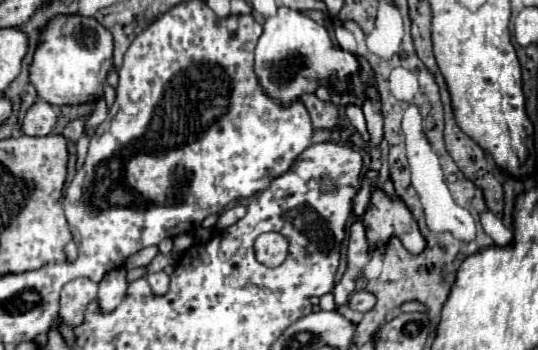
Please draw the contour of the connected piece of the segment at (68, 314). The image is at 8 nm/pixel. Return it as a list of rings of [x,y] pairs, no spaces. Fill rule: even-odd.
[[[74,279],[64,285],[62,289],[62,301],[70,303],[70,311],[62,311],[62,319],[70,325],[82,325],[84,323],[84,313],[86,307],[96,299],[98,285],[90,279]]]

